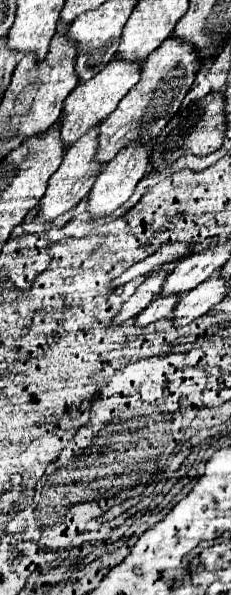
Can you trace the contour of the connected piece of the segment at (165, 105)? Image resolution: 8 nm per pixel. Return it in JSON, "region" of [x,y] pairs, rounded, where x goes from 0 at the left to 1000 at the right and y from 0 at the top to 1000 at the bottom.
{"region":[[[723,66],[688,82],[671,82],[610,113],[602,139],[515,170],[506,183],[429,207],[429,247],[411,271],[455,277],[455,271],[481,271],[489,257],[506,257],[506,250],[541,250],[558,237],[654,237],[662,230],[680,230],[723,203],[766,190],[792,163],[835,143],[853,119],[853,92],[801,69]]]}

